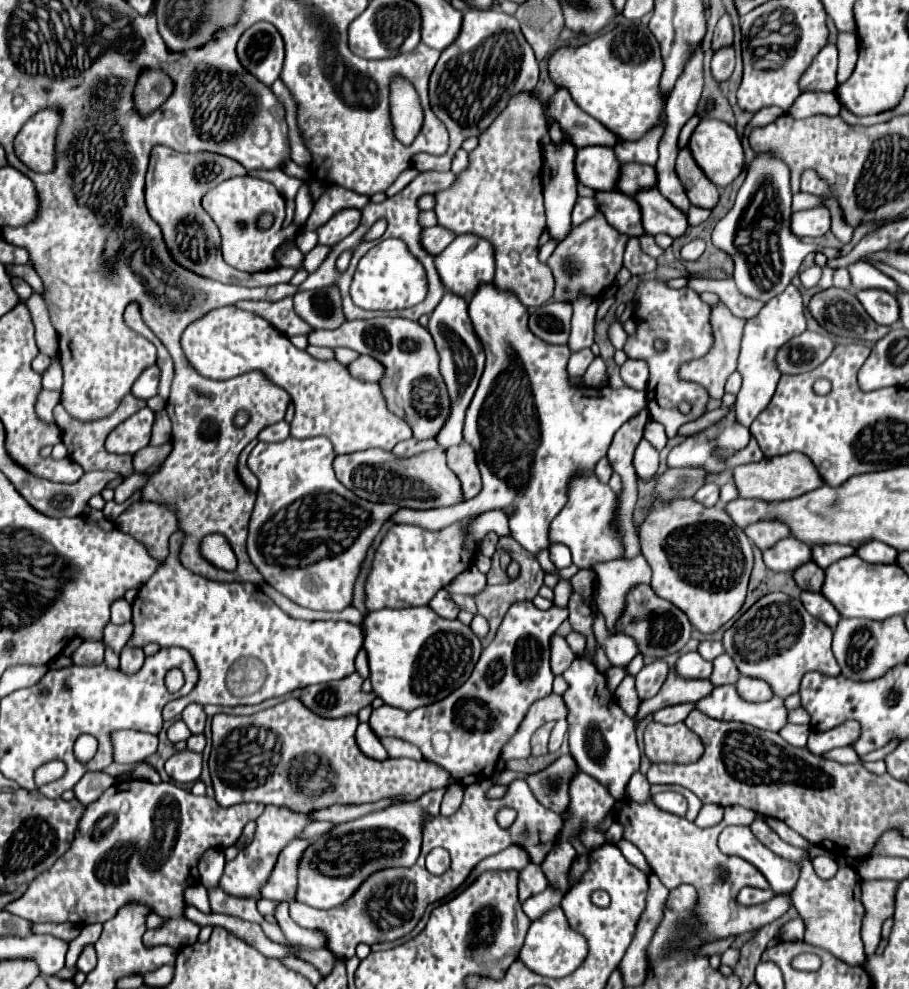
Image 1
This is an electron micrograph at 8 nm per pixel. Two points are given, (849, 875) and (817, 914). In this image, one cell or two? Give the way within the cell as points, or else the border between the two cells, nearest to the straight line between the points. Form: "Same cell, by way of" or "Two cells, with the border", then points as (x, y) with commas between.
Same cell, by way of (838, 895)

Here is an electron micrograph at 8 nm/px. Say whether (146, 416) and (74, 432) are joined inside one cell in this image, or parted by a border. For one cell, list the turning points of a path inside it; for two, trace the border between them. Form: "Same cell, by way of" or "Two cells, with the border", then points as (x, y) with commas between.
Two cells, with the border (133, 455), (116, 455), (107, 452), (104, 443), (106, 441), (107, 436), (109, 436), (109, 434), (119, 424), (127, 420), (140, 409), (147, 406)

